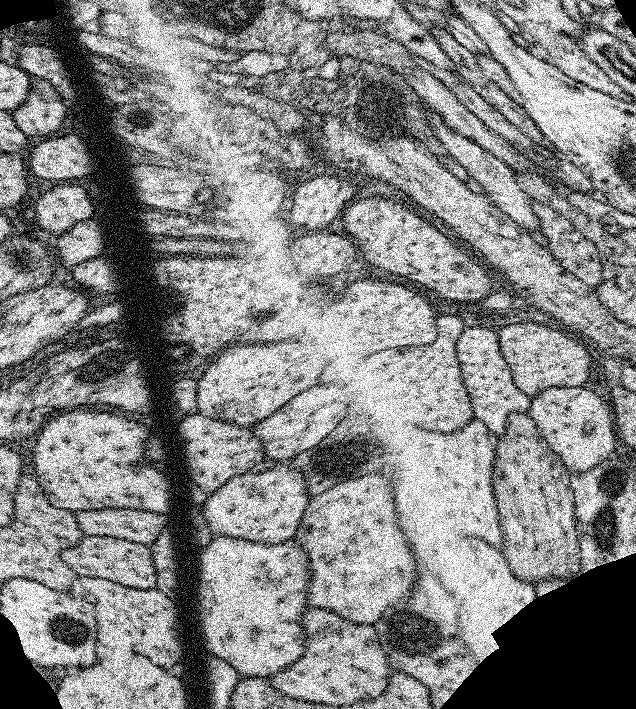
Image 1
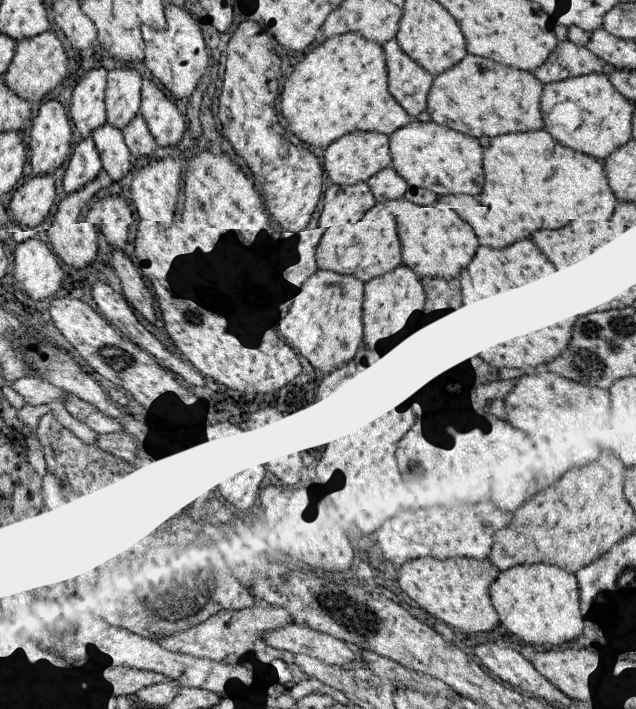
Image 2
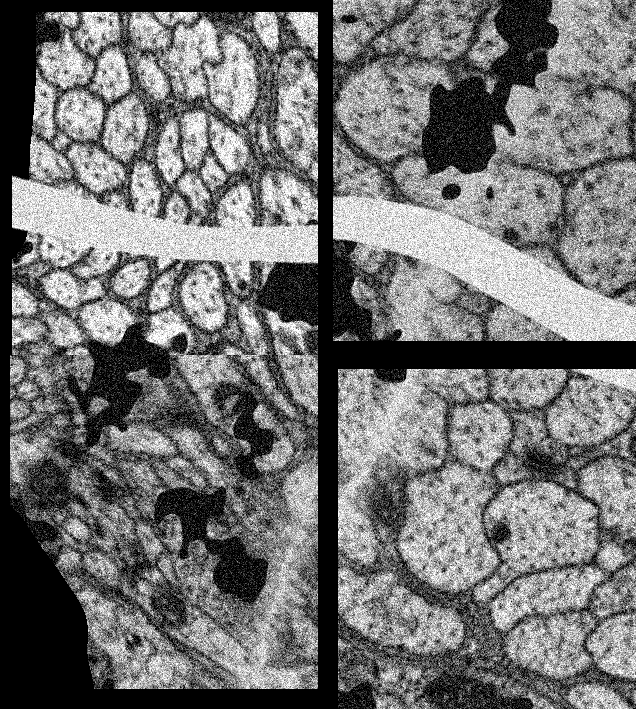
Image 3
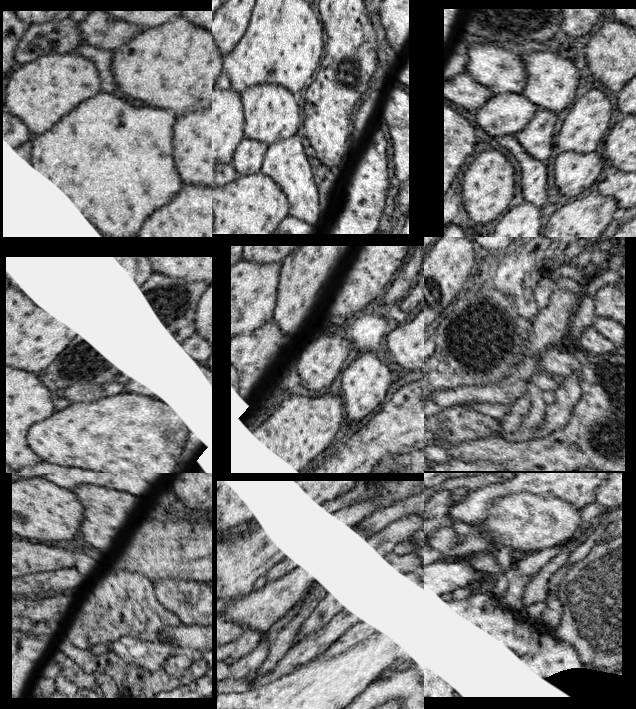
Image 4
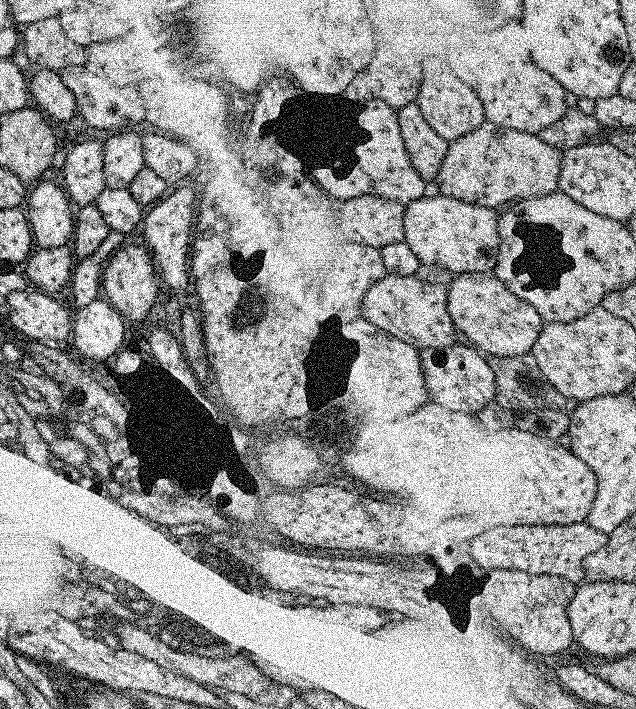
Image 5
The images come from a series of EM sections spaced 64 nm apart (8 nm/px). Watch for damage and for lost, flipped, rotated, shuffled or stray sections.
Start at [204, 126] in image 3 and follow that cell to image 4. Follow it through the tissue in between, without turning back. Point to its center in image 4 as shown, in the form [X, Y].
[497, 66]

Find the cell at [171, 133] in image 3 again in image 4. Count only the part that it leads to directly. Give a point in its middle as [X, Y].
[552, 87]

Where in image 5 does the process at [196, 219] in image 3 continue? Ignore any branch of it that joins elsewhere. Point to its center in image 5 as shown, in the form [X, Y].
[85, 278]

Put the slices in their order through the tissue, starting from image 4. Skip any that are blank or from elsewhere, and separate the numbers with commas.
4, 1, 5, 2, 3

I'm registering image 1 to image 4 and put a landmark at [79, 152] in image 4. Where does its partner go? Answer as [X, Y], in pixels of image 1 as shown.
[236, 627]

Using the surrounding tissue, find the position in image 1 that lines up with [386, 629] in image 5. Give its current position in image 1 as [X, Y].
[556, 234]

